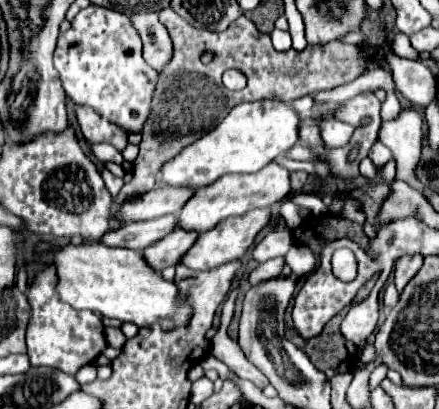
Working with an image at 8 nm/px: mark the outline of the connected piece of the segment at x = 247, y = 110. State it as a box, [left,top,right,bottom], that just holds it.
[160,100,300,188]

